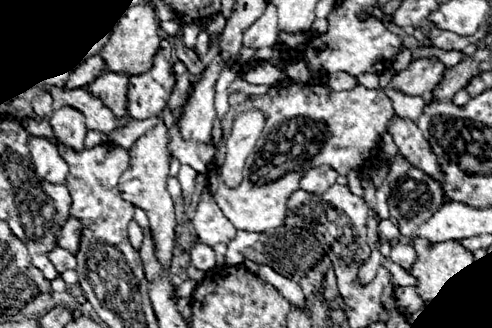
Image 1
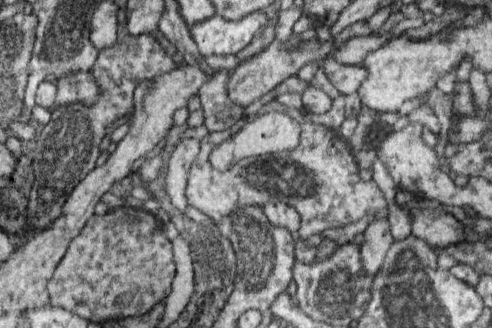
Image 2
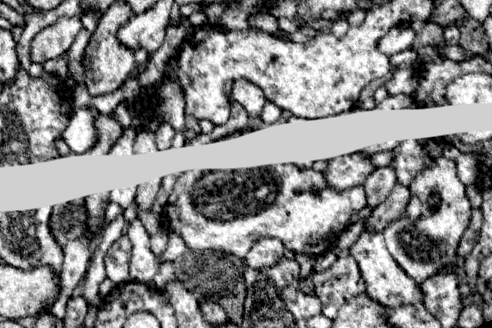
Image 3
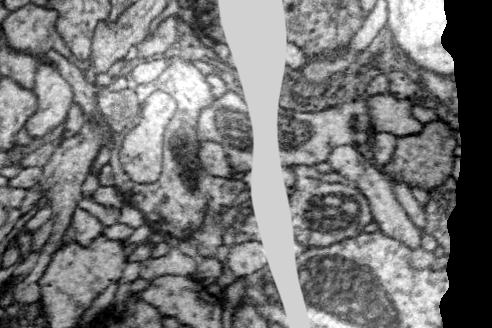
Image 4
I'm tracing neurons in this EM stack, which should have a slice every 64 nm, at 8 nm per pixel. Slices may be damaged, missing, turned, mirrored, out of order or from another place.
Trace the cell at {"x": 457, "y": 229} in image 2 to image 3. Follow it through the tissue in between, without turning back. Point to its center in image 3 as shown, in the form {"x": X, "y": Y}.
{"x": 343, "y": 173}

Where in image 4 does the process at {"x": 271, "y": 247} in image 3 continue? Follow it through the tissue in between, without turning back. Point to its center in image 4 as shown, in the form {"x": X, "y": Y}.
{"x": 213, "y": 155}

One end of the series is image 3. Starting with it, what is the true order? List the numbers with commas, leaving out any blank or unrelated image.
3, 1, 2, 4

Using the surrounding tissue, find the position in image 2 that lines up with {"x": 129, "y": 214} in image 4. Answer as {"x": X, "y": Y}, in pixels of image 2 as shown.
{"x": 331, "y": 118}

